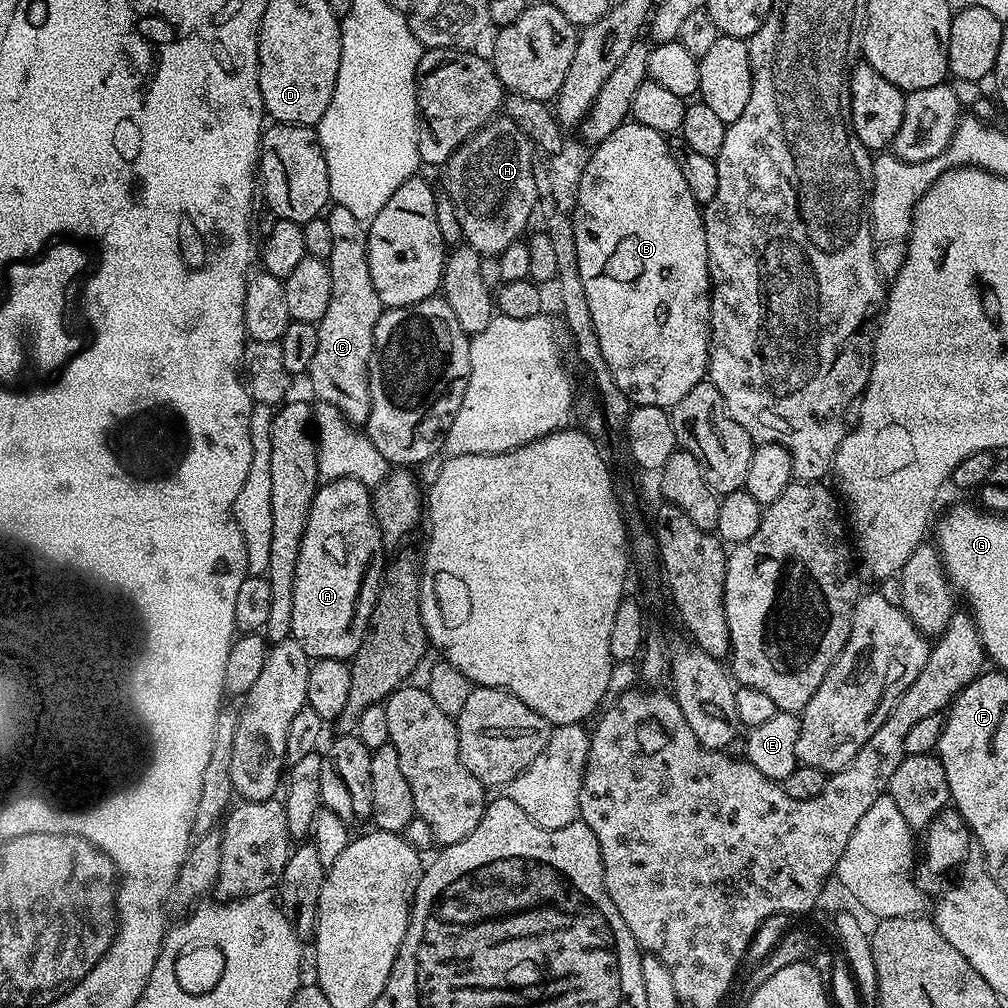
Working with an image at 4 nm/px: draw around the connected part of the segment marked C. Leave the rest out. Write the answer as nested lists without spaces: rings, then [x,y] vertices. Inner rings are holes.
[[[341,204],[329,207],[326,219],[330,226],[330,254],[327,258],[330,306],[326,306],[326,314],[322,314],[316,325],[318,354],[314,354],[314,362],[310,362],[306,380],[312,383],[312,392],[319,403],[336,407],[350,425],[364,426],[372,409],[368,367],[374,346],[374,326],[382,305],[378,290],[374,290],[374,278],[370,278],[365,225]]]

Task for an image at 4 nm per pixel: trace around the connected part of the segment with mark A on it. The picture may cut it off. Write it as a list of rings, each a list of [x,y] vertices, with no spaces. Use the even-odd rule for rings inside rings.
[[[353,477],[338,478],[321,483],[312,500],[310,514],[306,518],[306,530],[302,534],[302,546],[298,550],[298,566],[294,566],[294,618],[291,639],[306,650],[313,661],[351,661],[356,654],[357,633],[350,627],[353,596],[356,596],[360,572],[376,544],[376,531],[368,515],[369,487]]]

